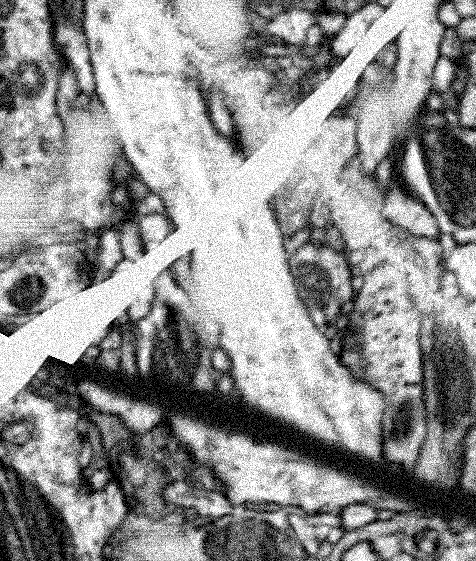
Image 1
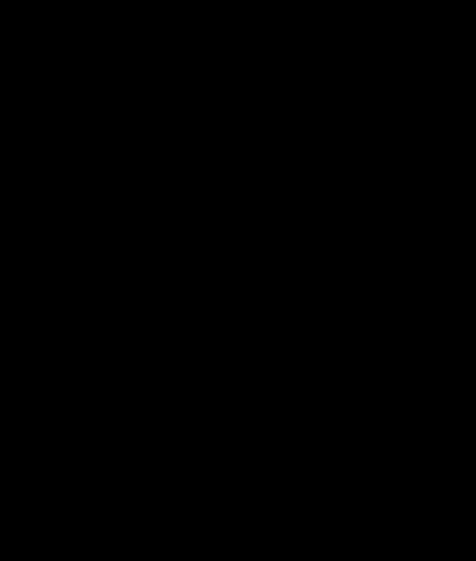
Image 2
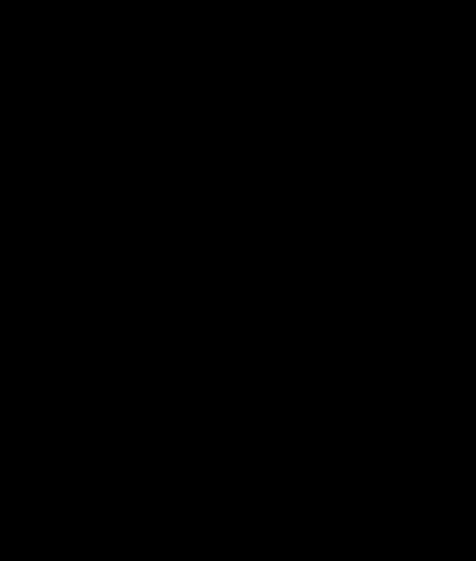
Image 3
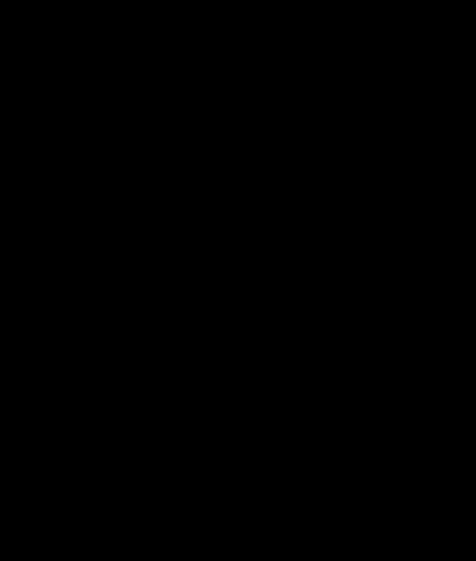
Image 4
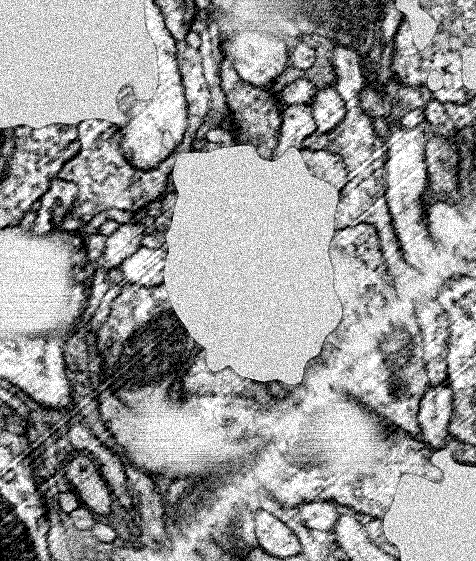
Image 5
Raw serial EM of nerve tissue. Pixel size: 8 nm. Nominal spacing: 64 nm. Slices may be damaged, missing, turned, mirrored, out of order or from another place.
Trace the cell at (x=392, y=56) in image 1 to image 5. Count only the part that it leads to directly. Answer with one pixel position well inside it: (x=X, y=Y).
(x=372, y=103)

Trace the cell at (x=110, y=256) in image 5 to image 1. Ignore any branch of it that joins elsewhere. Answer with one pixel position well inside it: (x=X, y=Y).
(x=154, y=230)

